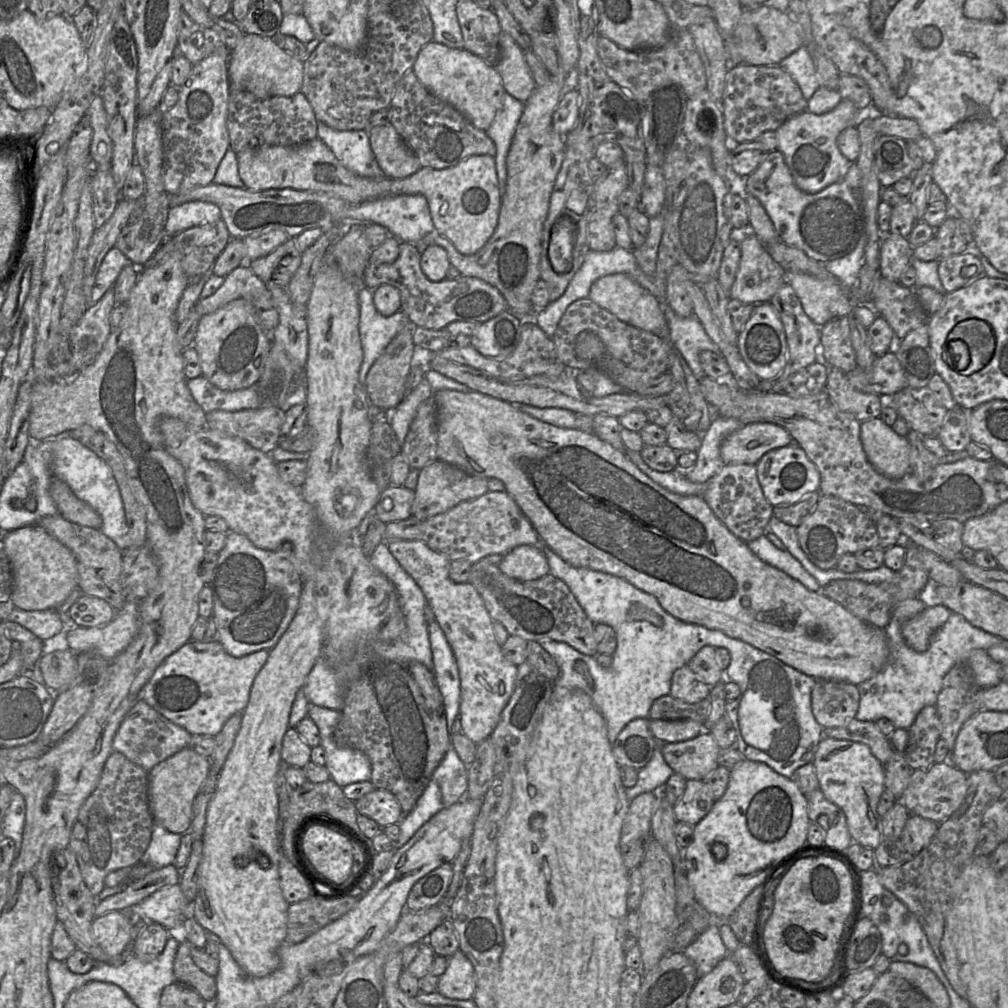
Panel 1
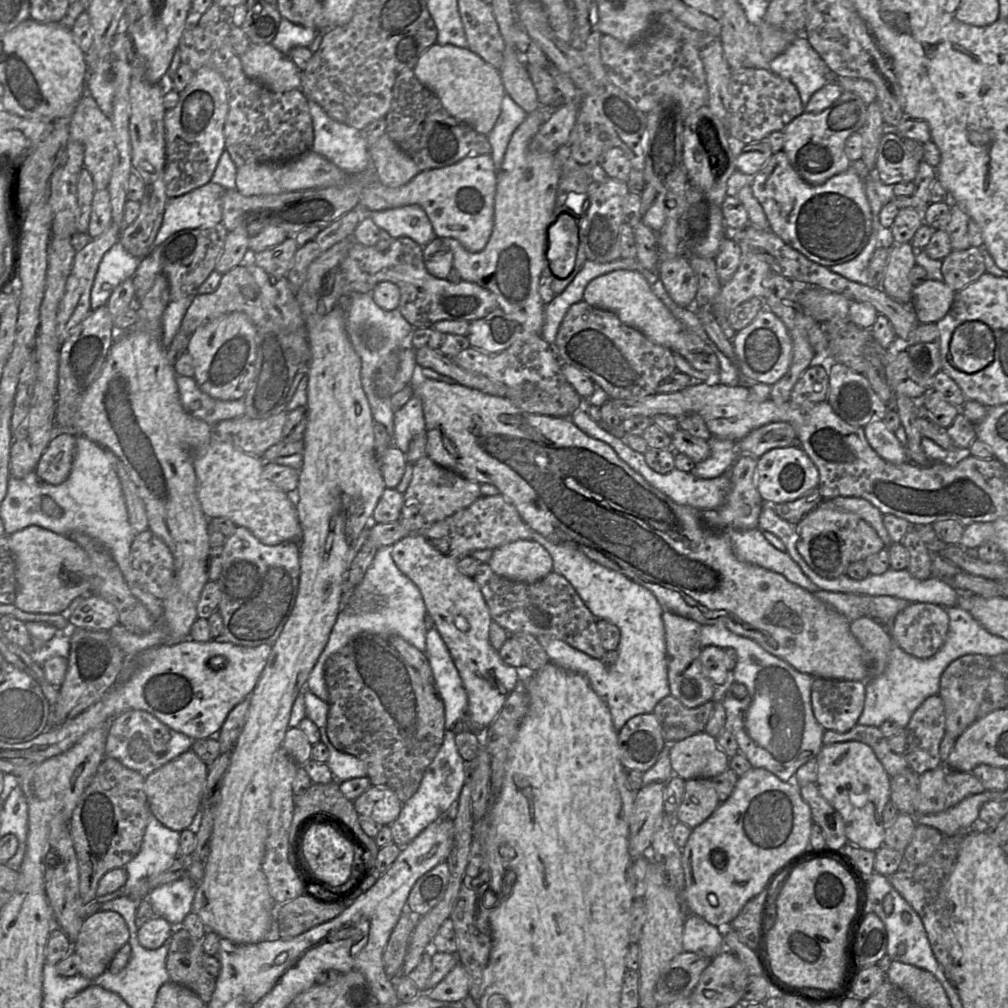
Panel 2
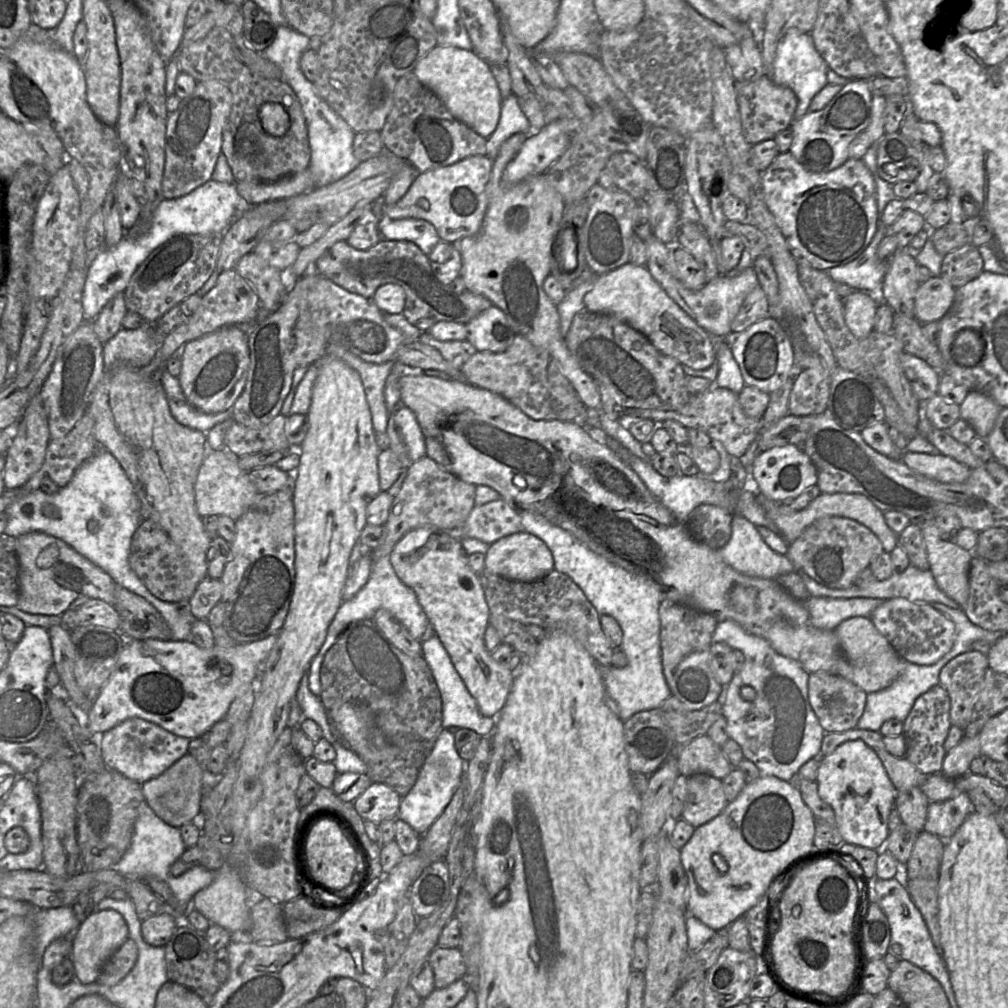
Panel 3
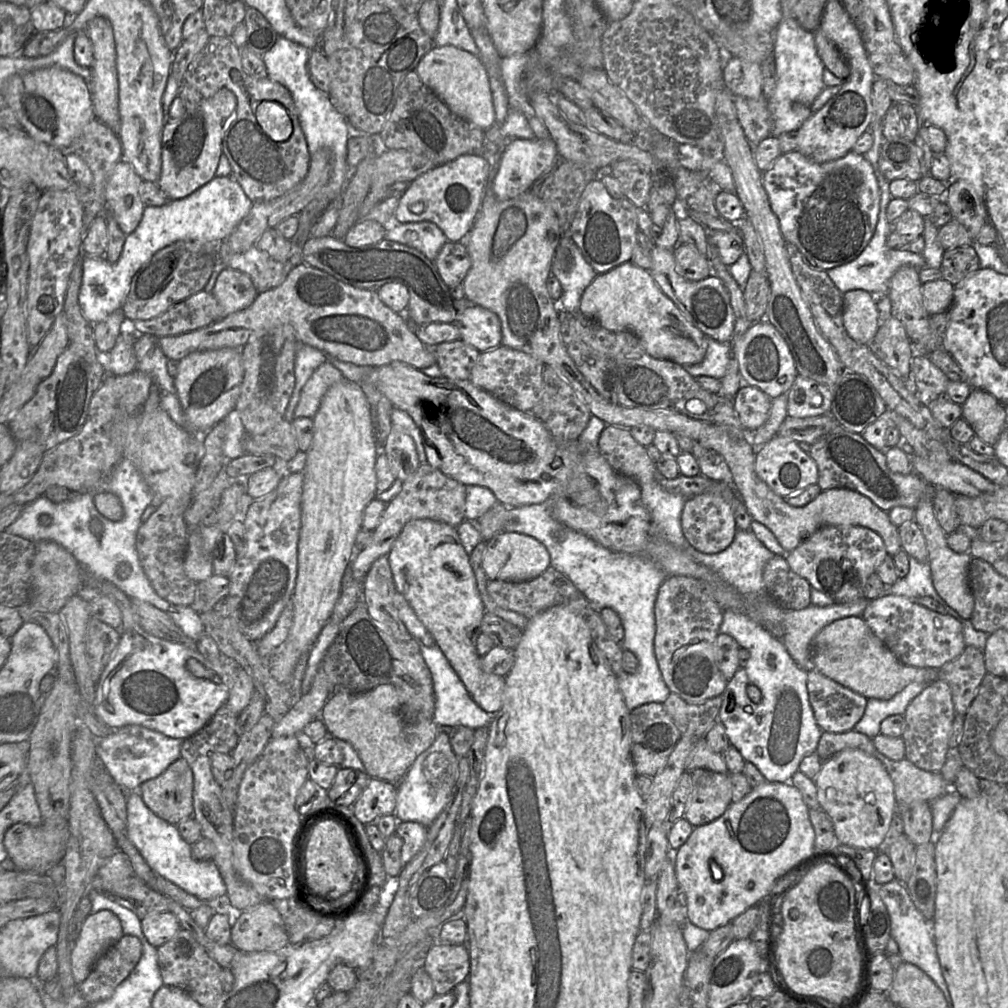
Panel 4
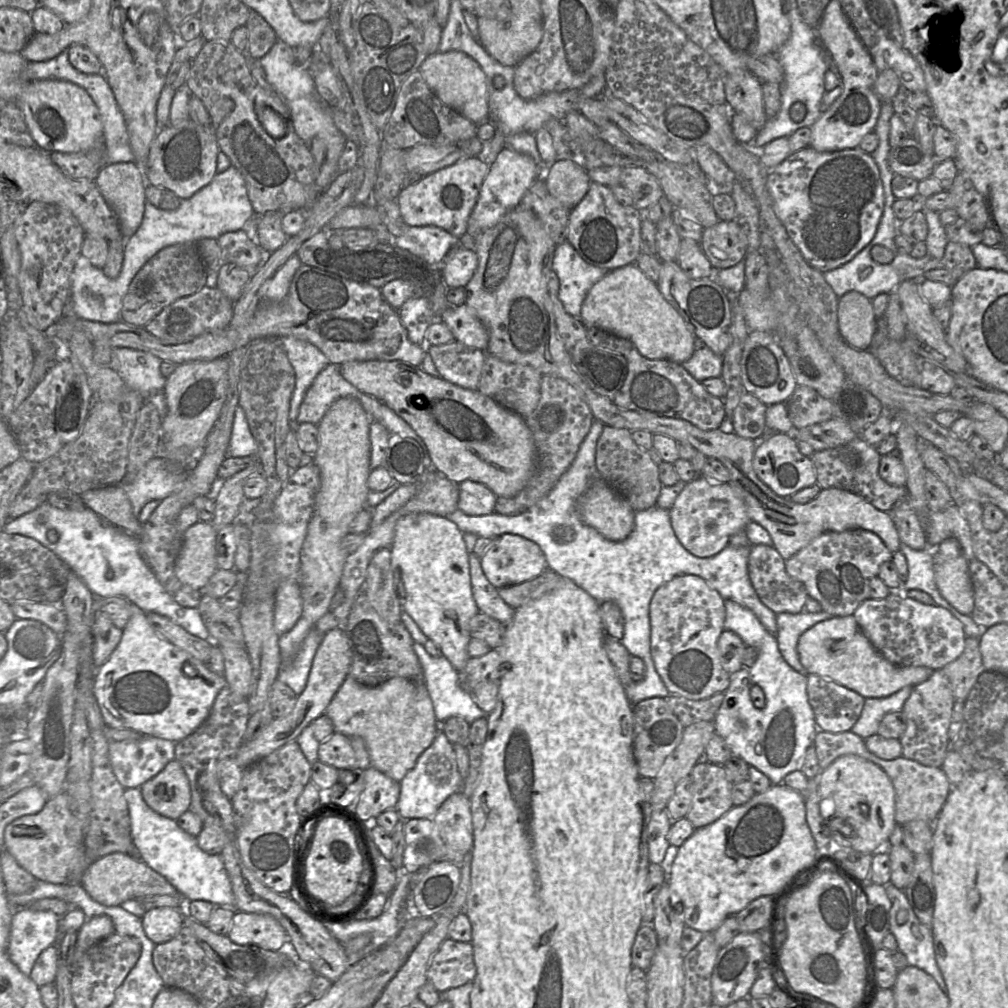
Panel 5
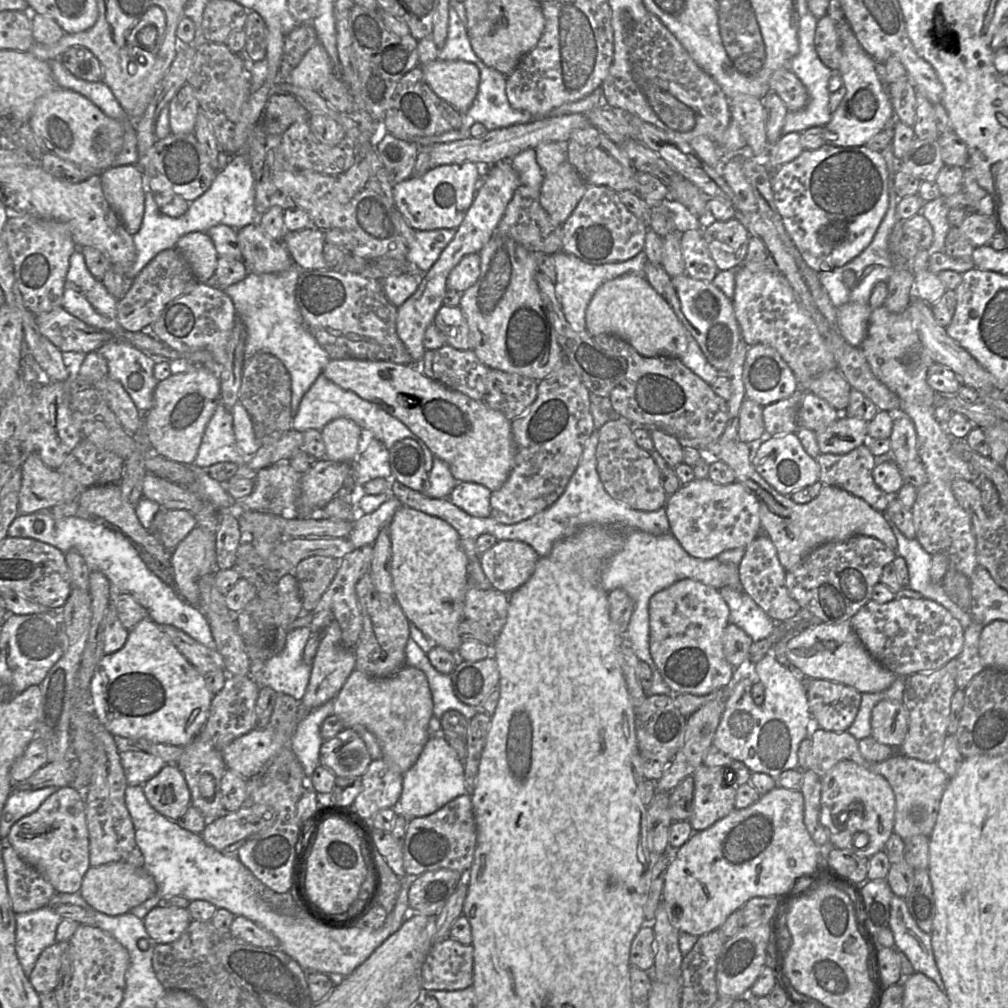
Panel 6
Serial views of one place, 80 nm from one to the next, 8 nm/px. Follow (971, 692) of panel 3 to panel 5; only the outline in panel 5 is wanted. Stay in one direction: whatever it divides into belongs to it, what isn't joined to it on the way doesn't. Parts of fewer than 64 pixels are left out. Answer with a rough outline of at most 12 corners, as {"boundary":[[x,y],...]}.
{"boundary":[[966,637],[962,654],[941,669],[954,699],[965,703],[986,670],[979,642]]}

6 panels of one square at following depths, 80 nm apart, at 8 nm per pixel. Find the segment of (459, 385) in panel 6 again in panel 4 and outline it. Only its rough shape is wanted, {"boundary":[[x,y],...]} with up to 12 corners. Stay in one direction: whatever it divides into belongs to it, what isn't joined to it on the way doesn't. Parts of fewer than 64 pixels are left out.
{"boundary":[[461,339],[426,344],[442,377],[469,380],[480,352]]}

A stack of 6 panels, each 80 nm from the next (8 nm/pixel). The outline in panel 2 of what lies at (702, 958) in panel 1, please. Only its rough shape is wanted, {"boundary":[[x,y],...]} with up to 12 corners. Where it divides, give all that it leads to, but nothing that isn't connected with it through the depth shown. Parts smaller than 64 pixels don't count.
{"boundary":[[685,919],[683,951],[710,959],[726,949],[719,929]]}

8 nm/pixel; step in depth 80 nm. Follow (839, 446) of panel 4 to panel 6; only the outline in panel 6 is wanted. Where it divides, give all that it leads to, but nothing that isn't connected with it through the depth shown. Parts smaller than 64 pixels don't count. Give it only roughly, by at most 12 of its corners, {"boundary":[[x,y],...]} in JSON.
{"boundary":[[867,443],[847,454],[823,454],[819,481],[865,500],[879,512],[892,496],[874,482]]}

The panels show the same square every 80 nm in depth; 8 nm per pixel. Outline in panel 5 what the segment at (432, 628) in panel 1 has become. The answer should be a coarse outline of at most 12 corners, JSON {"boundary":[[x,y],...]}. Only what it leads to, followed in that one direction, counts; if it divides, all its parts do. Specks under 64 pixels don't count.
{"boundary":[[424,645],[413,649],[422,666],[437,718],[460,716],[469,724],[487,716],[460,686],[458,671],[444,655]]}

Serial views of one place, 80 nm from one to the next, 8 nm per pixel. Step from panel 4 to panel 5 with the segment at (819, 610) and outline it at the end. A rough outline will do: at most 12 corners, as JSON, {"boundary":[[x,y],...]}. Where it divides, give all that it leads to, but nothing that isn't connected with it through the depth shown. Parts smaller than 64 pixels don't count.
{"boundary":[[824,611],[776,614],[778,648],[795,671],[807,677],[799,660],[799,637],[833,616]]}

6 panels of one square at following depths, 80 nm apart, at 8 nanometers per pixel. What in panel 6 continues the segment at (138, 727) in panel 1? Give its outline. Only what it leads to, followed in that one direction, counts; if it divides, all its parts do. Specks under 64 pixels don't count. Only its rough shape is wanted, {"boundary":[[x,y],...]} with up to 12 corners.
{"boundary":[[120,750],[131,786],[143,786],[166,765],[142,750]]}

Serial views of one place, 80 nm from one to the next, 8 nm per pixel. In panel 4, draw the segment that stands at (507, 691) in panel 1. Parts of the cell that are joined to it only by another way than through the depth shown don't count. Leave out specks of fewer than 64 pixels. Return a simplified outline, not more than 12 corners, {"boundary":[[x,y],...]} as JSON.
{"boundary":[[411,520],[387,557],[397,591],[473,700],[505,677],[476,651],[486,611],[457,528]]}

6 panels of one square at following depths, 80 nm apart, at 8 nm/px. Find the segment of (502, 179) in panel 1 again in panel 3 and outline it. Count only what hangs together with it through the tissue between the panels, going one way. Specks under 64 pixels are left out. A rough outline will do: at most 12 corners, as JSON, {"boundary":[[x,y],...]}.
{"boundary":[[513,94],[502,99],[495,130],[486,138],[494,160],[514,133],[534,130]]}

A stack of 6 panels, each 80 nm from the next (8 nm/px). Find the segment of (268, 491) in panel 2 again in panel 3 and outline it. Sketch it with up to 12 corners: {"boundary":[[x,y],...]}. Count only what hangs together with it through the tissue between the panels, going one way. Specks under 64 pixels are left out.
{"boundary":[[225,447],[207,451],[194,491],[201,517],[239,519],[266,494]]}

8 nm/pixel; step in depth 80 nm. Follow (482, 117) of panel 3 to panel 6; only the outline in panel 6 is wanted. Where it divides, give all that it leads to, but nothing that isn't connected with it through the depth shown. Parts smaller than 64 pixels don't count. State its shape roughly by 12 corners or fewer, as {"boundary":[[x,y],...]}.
{"boundary":[[436,59],[421,67],[434,93],[460,114],[472,105],[473,63]]}

